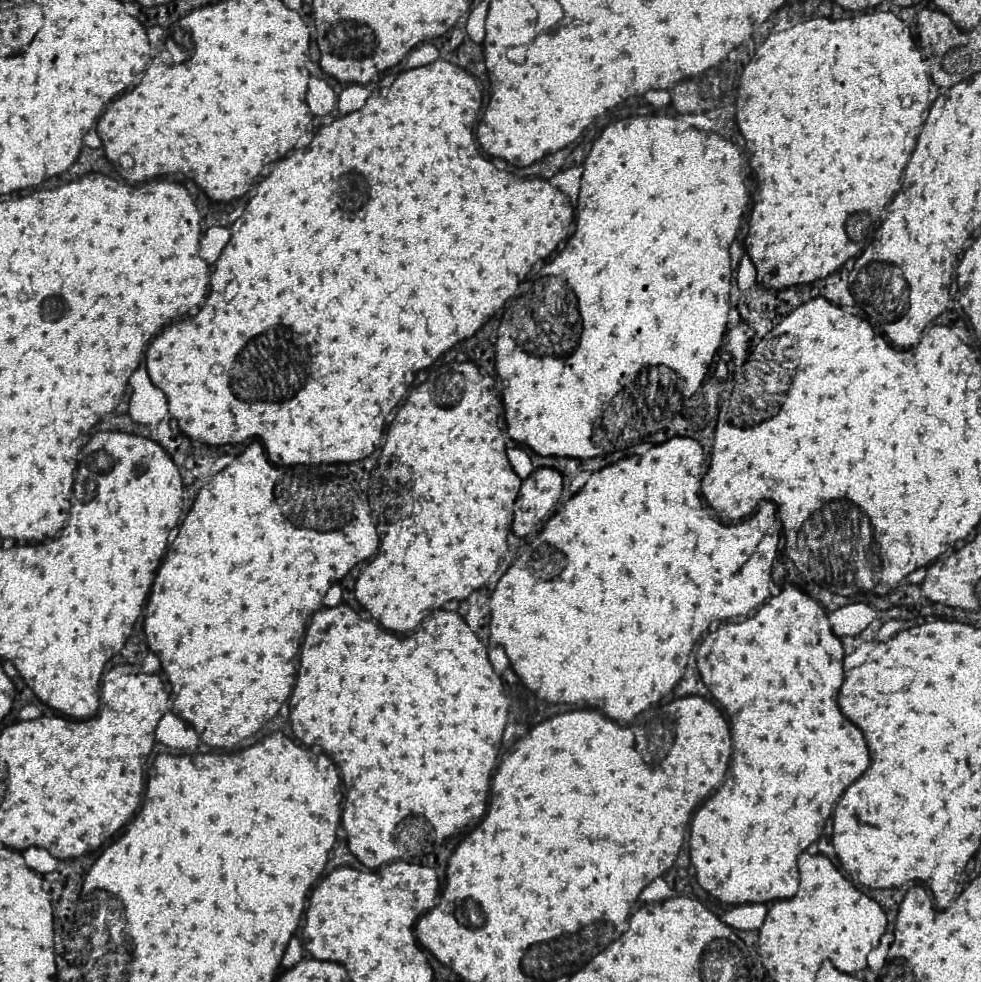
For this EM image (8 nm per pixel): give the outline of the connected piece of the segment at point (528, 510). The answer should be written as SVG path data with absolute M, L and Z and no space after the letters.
M540 468L520 490L520 496L514 504L514 534L526 536L532 526L542 520L552 506L558 502L562 492L562 474L554 468Z

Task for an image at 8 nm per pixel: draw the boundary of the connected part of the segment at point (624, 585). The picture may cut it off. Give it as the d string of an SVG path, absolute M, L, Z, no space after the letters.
M674 436L654 448L644 456L632 456L620 460L596 472L590 482L552 516L534 544L534 550L516 566L512 566L498 582L490 596L490 638L491 647L502 646L510 658L510 665L517 676L522 676L526 686L540 698L548 702L578 704L582 708L592 708L604 712L604 716L621 724L630 724L632 720L646 710L648 704L660 700L666 692L674 690L676 684L684 678L689 655L695 642L708 630L712 622L731 621L738 616L756 610L768 596L768 582L772 570L772 558L778 548L778 522L776 508L771 501L760 502L752 516L739 522L724 523L724 518L703 502L698 493L701 491L700 467L704 461L704 450L694 438Z

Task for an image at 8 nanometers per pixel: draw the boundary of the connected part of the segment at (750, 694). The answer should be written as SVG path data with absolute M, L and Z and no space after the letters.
M786 586L778 596L770 598L764 606L758 608L756 616L740 622L740 624L728 624L718 628L716 632L710 632L708 638L698 648L698 672L702 676L702 682L706 688L714 694L714 698L726 708L730 720L732 720L732 732L734 732L734 758L732 766L722 782L722 788L718 794L714 794L708 802L704 802L690 822L689 844L690 862L696 870L700 886L710 892L714 898L728 902L728 904L754 904L754 902L776 902L796 896L800 886L800 876L796 868L796 858L818 840L822 834L822 828L830 816L832 804L840 800L840 796L846 792L848 784L856 782L864 772L868 772L868 764L872 764L872 758L868 756L868 746L862 736L862 732L840 714L838 708L838 694L844 684L844 670L842 670L842 658L844 658L844 646L834 636L830 620L826 610L812 600L806 592L802 592L796 586Z

